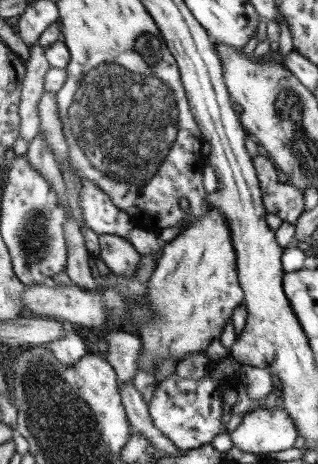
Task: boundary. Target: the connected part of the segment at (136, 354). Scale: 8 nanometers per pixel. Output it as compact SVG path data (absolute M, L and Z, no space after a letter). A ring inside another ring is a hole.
M111 328L103 337L108 343L105 354L108 362L115 368L120 385L134 381L139 371L139 358L143 353L143 344L140 337L133 332Z

